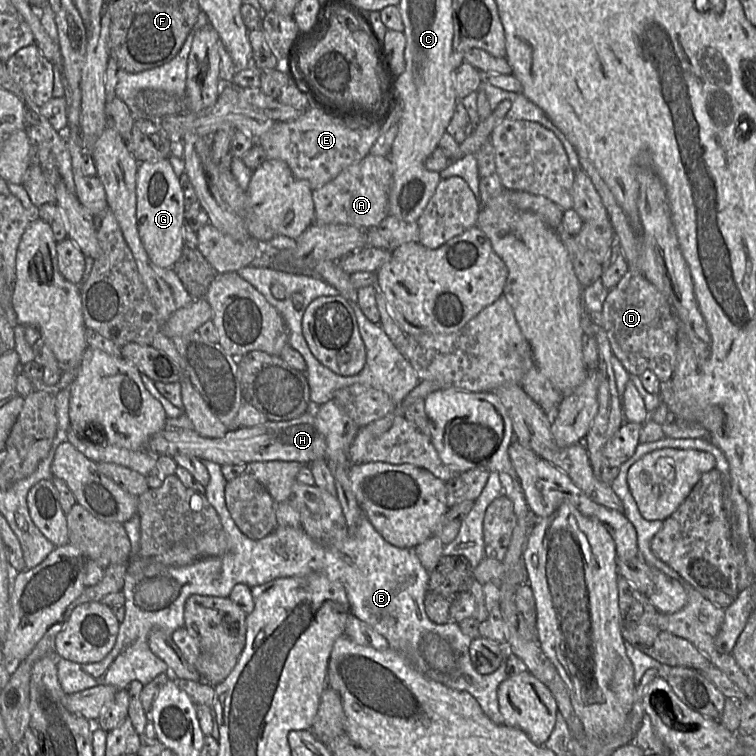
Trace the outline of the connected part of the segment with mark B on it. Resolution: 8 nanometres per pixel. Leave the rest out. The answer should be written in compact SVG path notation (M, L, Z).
M211 461L203 462L209 473L204 495L217 512L226 532L227 552L221 556L198 558L180 567L138 558L139 518L136 515L125 522L131 542L130 558L132 555L134 558L128 563L125 584L121 590L125 596L125 616L120 623L115 645L103 660L96 663L82 664L57 658L57 677L65 694L100 685L124 690L132 681L146 685L158 675L170 673L167 664L150 650L148 637L152 630L162 630L171 635L184 627L184 607L191 595L228 597L237 584L252 588L280 577L321 573L343 585L350 613L386 638L390 647L401 653L416 670L449 688L469 693L494 723L503 724L497 691L500 683L509 677L505 662L493 673L478 673L469 654L473 638L461 631L459 623L449 621L437 624L430 620L425 611L430 573L413 549L399 548L387 542L364 515L354 532L342 543L333 545L316 542L302 527L289 526L277 527L260 540L249 539L239 530L226 507L227 481L221 466Z

